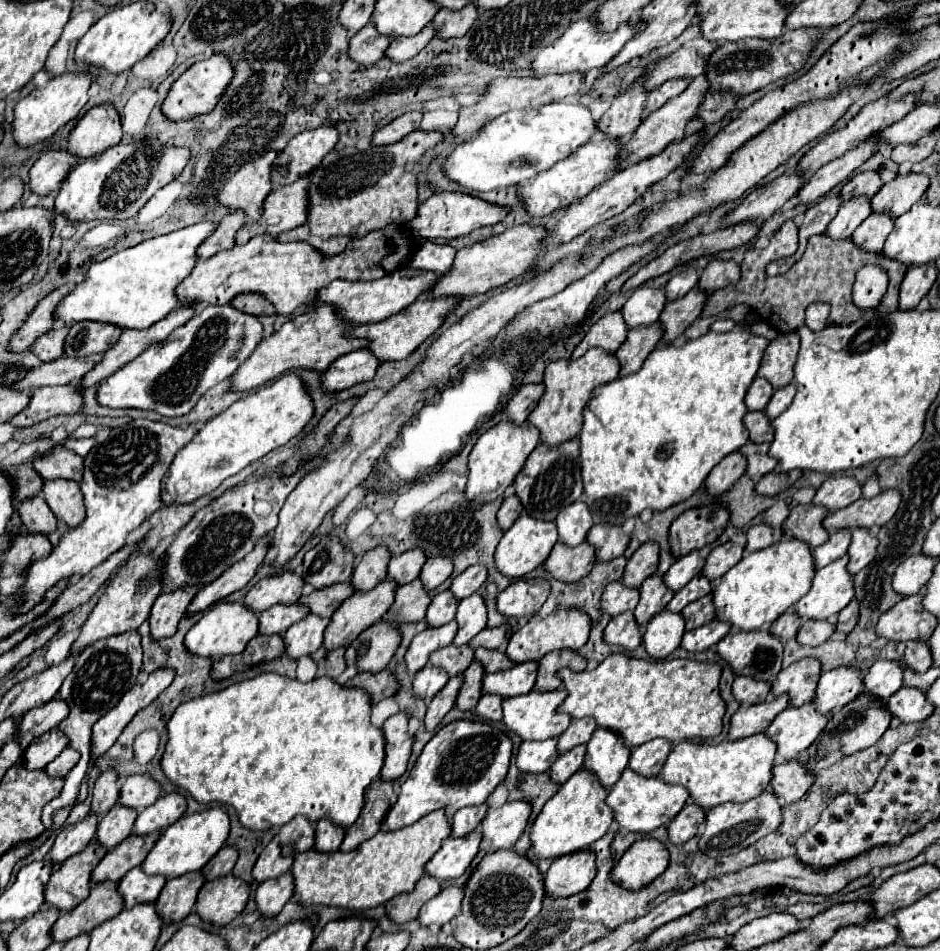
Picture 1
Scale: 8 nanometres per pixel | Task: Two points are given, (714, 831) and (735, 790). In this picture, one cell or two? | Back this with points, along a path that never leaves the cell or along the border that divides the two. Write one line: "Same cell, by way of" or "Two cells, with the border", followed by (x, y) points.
Two cells, with the border (706, 810), (728, 802), (749, 802), (770, 787)

